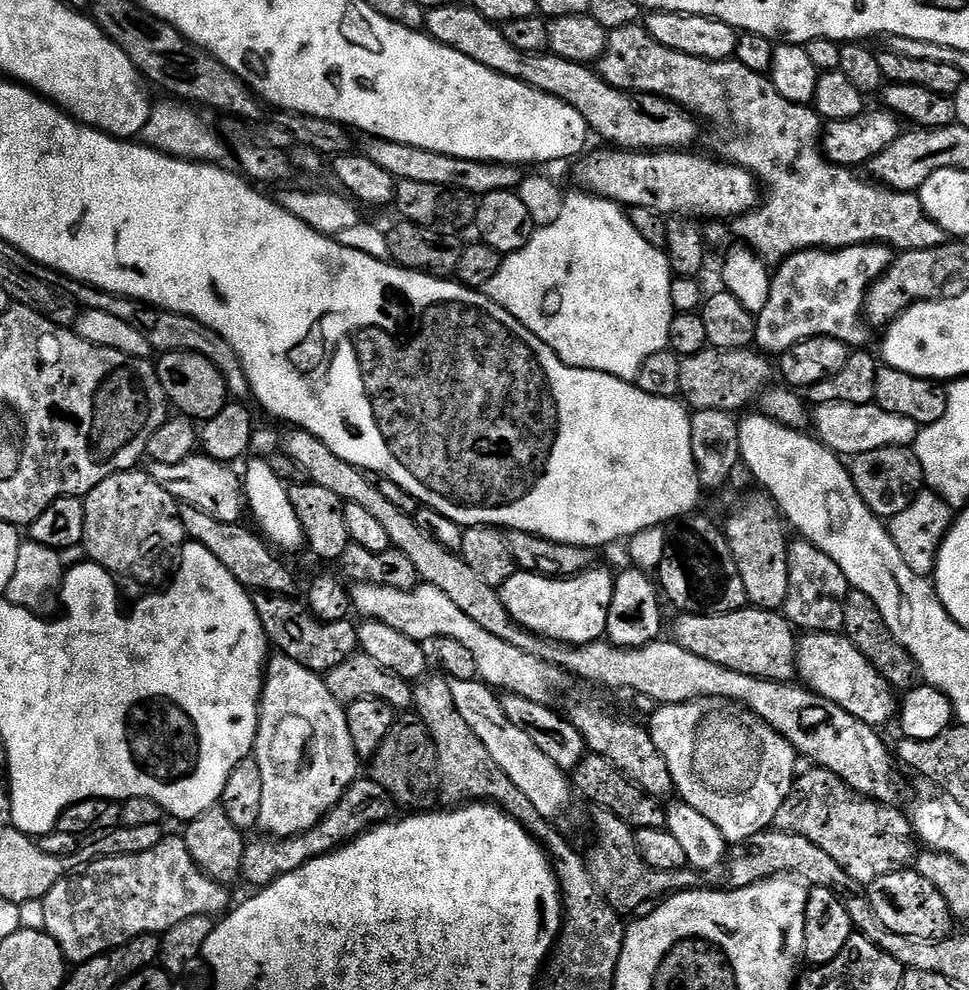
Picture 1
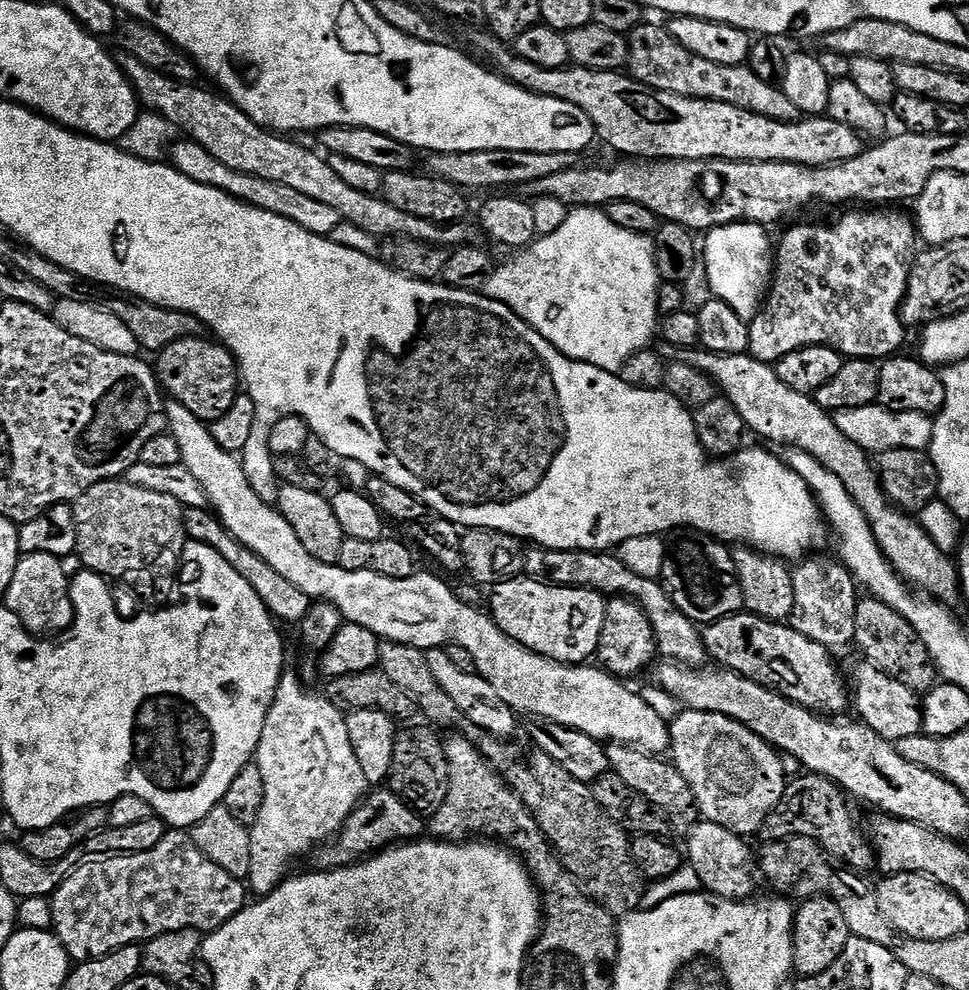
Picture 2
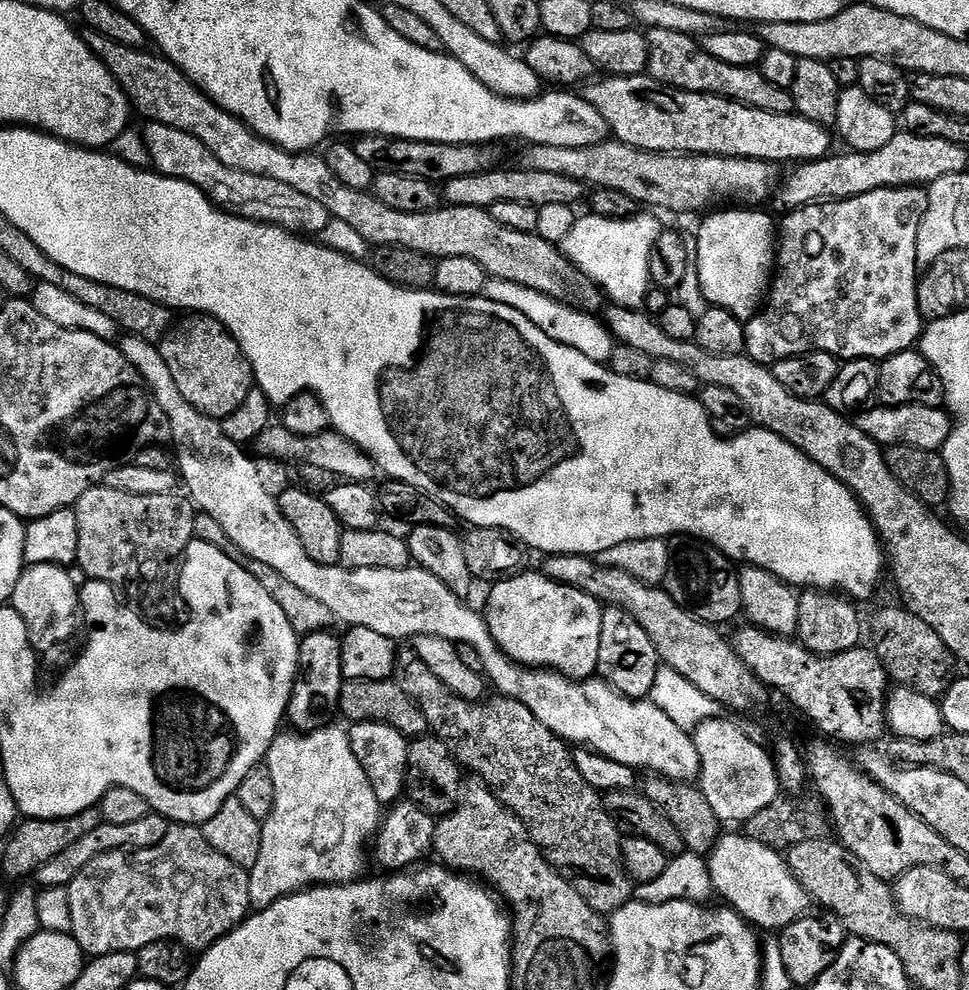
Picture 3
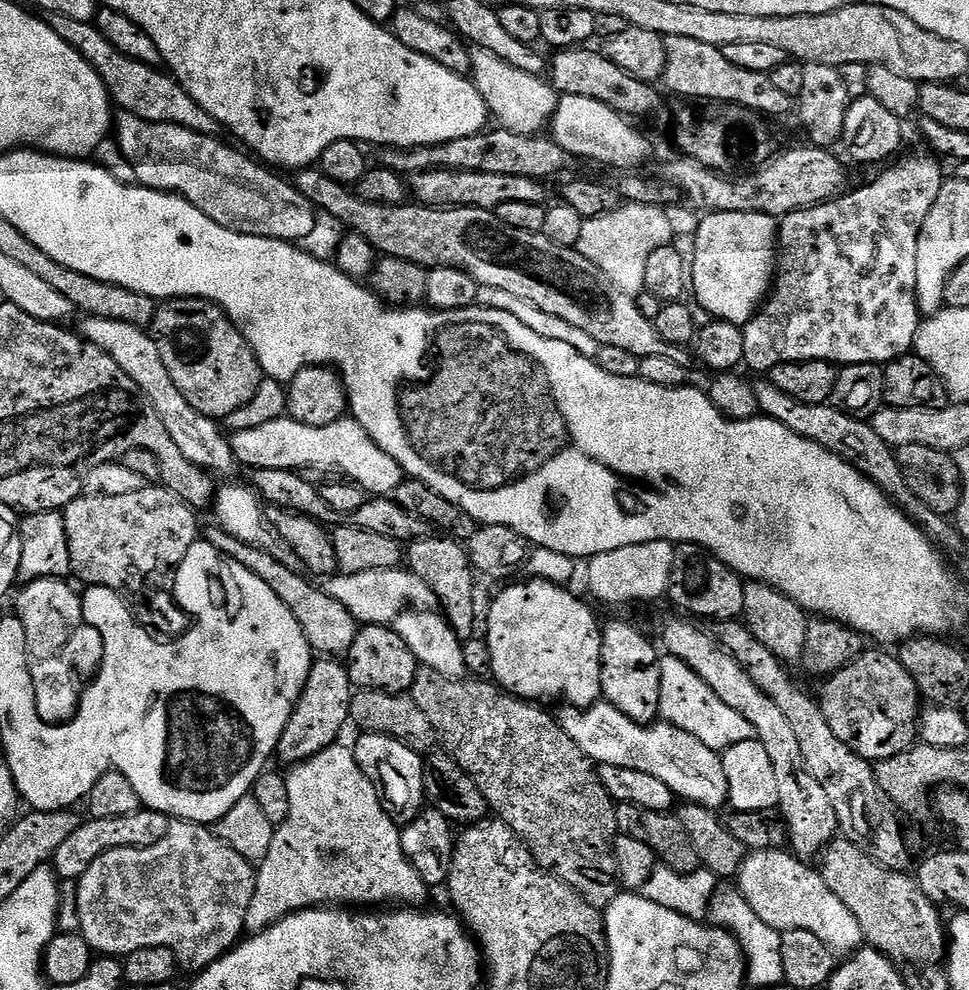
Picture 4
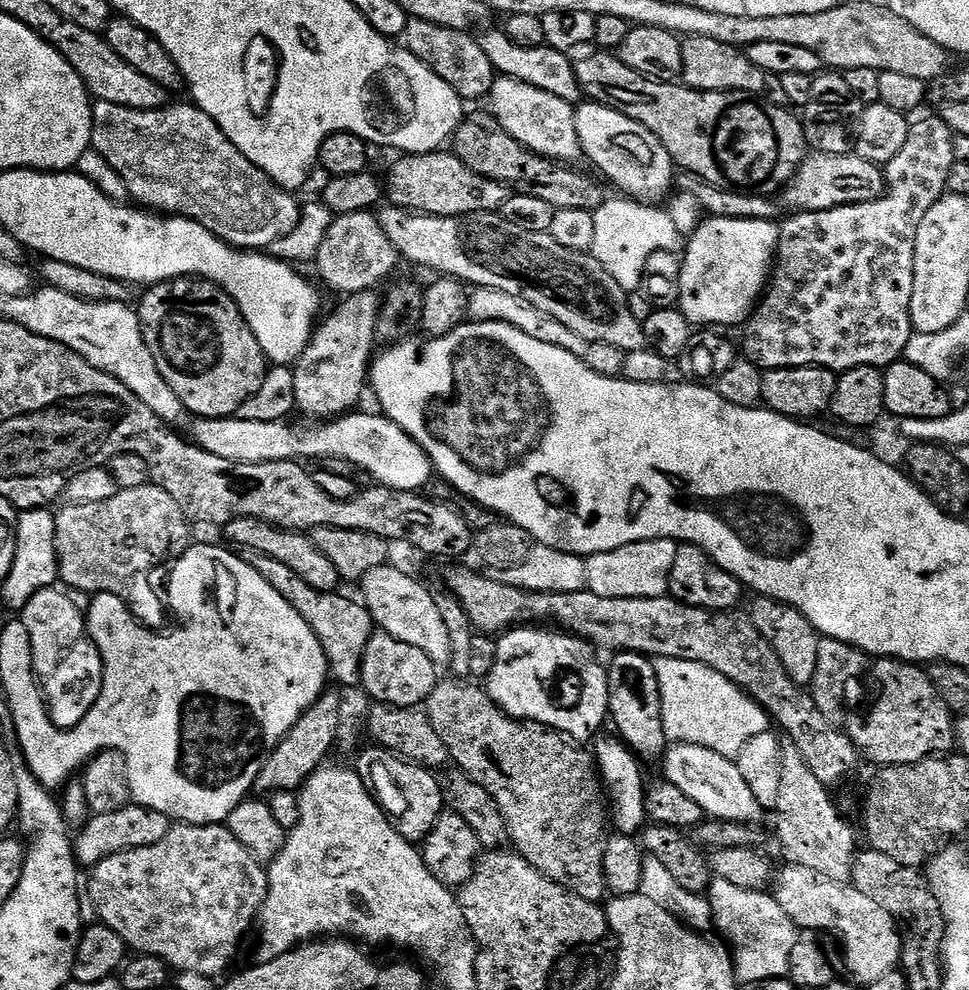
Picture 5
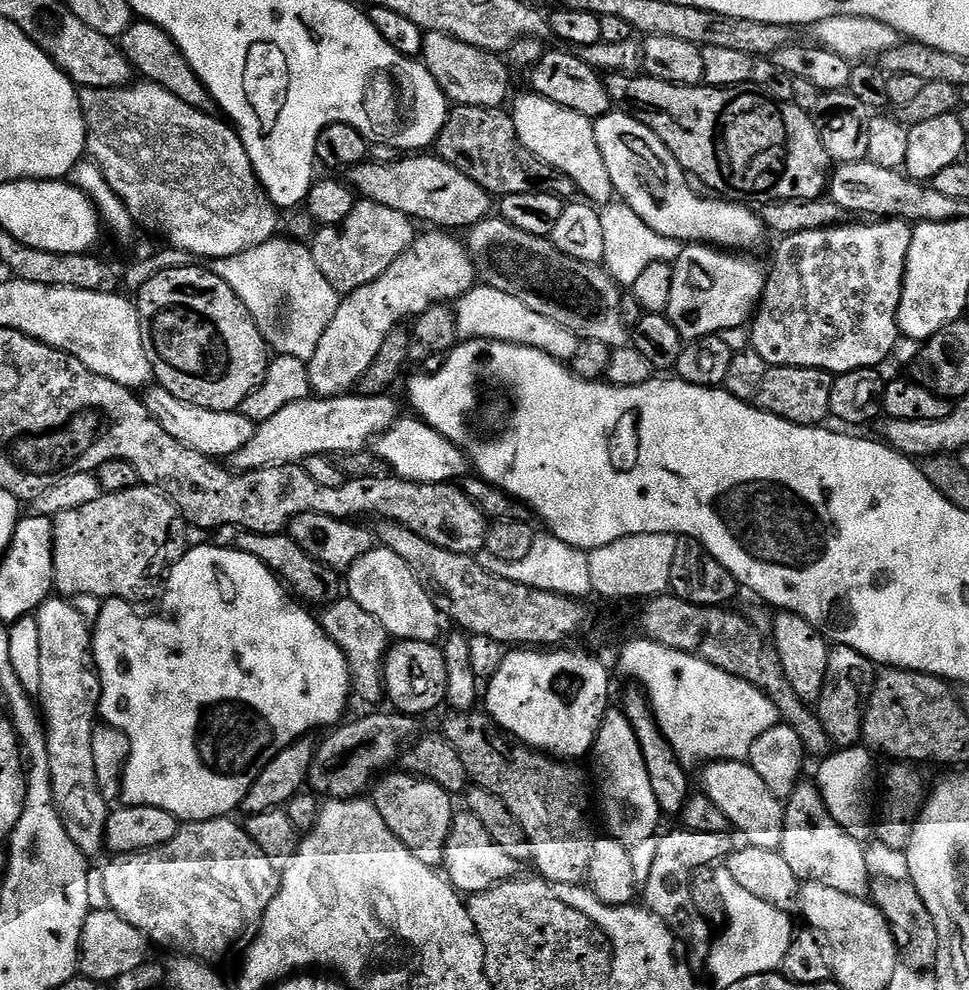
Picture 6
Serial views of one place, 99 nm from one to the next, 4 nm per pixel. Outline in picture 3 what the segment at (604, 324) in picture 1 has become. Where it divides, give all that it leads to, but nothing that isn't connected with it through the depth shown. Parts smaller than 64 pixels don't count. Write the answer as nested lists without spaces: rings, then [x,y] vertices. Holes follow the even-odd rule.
[[[591,214],[581,215],[574,230],[564,239],[562,251],[577,268],[581,269],[612,299],[613,305],[622,308],[643,309],[644,295],[650,281],[650,254],[662,225],[652,216],[637,215],[630,220],[611,220]],[[489,278],[484,287],[483,296],[490,302],[502,302],[502,306],[510,306],[518,310],[518,314],[526,314],[542,334],[554,338],[554,342],[562,342],[562,346],[570,346],[578,350],[578,354],[586,354],[596,364],[604,364],[612,356],[614,341],[612,333],[603,323],[600,324],[587,311],[563,304],[538,290],[530,290],[526,286],[518,286],[514,282]]]

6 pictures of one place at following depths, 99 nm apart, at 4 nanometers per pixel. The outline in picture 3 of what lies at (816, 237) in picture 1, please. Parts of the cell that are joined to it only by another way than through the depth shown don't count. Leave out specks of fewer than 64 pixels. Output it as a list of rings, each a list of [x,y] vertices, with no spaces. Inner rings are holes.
[[[649,28],[646,35],[648,38],[647,75],[660,84],[666,84],[670,88],[681,88],[687,92],[709,92],[767,112],[786,114],[793,111],[794,98],[791,91],[774,86],[774,83],[763,76],[759,67],[743,68],[729,66],[727,62],[718,62],[718,58],[706,54],[703,43],[697,37],[678,34],[674,30]]]

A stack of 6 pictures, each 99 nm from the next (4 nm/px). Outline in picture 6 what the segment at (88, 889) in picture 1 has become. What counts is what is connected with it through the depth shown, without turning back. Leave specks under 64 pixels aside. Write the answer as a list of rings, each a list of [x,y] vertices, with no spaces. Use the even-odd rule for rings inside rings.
[[[213,818],[185,823],[178,830],[178,834],[174,834],[174,838],[170,838],[170,842],[166,842],[166,846],[158,846],[145,852],[116,854],[111,859],[109,864],[103,865],[105,894],[109,898],[111,911],[126,918],[126,922],[130,922],[130,926],[142,930],[142,934],[147,936],[153,945],[161,944],[164,948],[172,948],[168,950],[173,953],[205,962],[217,962],[216,960],[222,959],[239,940],[247,941],[259,929],[270,902],[274,902],[274,898],[280,893],[281,869],[270,858],[266,858],[266,854],[262,854],[262,850],[258,850],[258,846],[254,846],[254,838],[250,838],[247,827],[240,825],[239,828],[232,818]]]

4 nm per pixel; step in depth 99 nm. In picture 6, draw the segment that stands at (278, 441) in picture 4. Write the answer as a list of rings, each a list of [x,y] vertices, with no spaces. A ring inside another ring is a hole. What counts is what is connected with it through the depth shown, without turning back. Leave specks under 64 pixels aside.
[[[159,386],[149,387],[143,393],[142,399],[150,410],[150,414],[162,426],[162,430],[170,434],[170,438],[178,438],[178,442],[190,446],[190,450],[198,450],[204,456],[230,458],[238,450],[242,450],[242,446],[246,446],[246,442],[250,442],[250,438],[254,438],[256,433],[256,425],[238,410],[219,412],[190,406],[174,398],[174,394],[170,394],[165,388]],[[419,418],[412,420],[397,419],[388,431],[375,441],[376,455],[384,459],[385,464],[395,475],[404,480],[413,480],[423,484],[446,484],[459,481],[469,475],[470,461],[464,451],[454,446],[438,430],[434,430]]]

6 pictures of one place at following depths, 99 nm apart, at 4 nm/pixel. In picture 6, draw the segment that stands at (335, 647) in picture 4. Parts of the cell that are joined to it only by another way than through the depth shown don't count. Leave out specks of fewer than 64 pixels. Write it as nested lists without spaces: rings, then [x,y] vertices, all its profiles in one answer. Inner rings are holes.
[[[341,598],[329,608],[323,609],[318,616],[320,628],[344,651],[348,659],[348,672],[352,675],[352,688],[365,700],[368,706],[376,706],[379,700],[385,699],[384,691],[384,658],[390,647],[390,637],[386,626],[374,618],[374,614],[362,610],[358,602],[350,598]]]

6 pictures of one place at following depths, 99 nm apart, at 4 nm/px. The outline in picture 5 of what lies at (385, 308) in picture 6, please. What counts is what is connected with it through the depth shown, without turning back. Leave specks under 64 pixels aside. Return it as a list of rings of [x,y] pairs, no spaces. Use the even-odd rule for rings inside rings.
[[[359,292],[339,302],[341,304],[328,317],[323,317],[324,325],[322,320],[294,365],[296,407],[308,416],[320,416],[316,418],[339,418],[359,405],[356,403],[363,398],[364,388],[366,392],[370,365],[378,348],[376,327],[382,307],[381,293]]]

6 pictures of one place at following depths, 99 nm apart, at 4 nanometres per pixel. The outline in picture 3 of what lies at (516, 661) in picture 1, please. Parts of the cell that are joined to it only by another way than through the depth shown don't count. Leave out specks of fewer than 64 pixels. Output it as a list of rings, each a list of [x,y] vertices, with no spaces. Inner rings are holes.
[[[125,335],[123,339],[119,341],[118,347],[120,353],[126,358],[128,367],[136,373],[143,387],[151,392],[158,406],[162,406],[166,414],[172,431],[171,443],[176,444],[174,460],[178,465],[178,476],[183,487],[184,484],[188,487],[187,495],[200,512],[210,514],[210,518],[214,518],[214,522],[218,522],[218,526],[226,530],[226,534],[230,534],[230,542],[234,542],[238,550],[246,550],[250,558],[255,558],[258,562],[278,570],[282,578],[294,582],[294,586],[310,594],[310,598],[318,598],[318,602],[323,602],[330,609],[330,614],[334,614],[341,625],[344,623],[344,626],[354,628],[366,626],[366,630],[386,634],[386,638],[397,642],[408,642],[417,636],[437,636],[446,638],[451,644],[474,646],[474,650],[478,650],[478,658],[482,658],[483,675],[487,683],[491,687],[493,684],[497,688],[495,691],[505,696],[507,700],[522,702],[522,706],[526,706],[526,710],[530,710],[530,714],[534,714],[534,718],[538,718],[538,722],[542,722],[546,730],[550,730],[569,745],[591,748],[593,752],[602,754],[606,758],[614,758],[614,762],[622,762],[637,770],[645,768],[645,773],[664,776],[667,780],[692,782],[699,777],[700,759],[695,739],[684,732],[682,726],[670,722],[670,717],[662,710],[658,710],[658,706],[654,706],[651,699],[626,698],[599,678],[569,680],[567,676],[562,676],[558,672],[543,668],[527,668],[525,664],[514,663],[498,646],[498,642],[494,642],[483,615],[477,609],[475,612],[474,609],[467,608],[464,605],[467,603],[461,597],[455,596],[445,584],[438,582],[434,574],[415,566],[402,570],[350,570],[339,566],[331,568],[314,562],[314,558],[306,554],[306,546],[302,546],[302,538],[294,534],[294,526],[286,522],[274,492],[272,496],[271,490],[264,485],[264,476],[260,473],[259,466],[244,453],[247,451],[241,445],[230,442],[230,438],[226,438],[226,434],[220,428],[220,421],[194,410],[194,406],[190,406],[190,402],[182,398],[182,390],[178,390],[177,384],[174,383],[170,369],[166,366],[166,358],[162,358],[159,347],[137,336]]]

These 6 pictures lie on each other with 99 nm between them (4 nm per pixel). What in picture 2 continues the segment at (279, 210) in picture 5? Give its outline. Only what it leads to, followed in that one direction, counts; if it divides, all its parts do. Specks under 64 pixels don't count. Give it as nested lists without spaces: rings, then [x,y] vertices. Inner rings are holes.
[[[177,139],[170,153],[170,164],[194,182],[222,190],[236,200],[246,202],[258,210],[270,210],[270,214],[290,218],[295,224],[302,226],[302,230],[310,230],[310,234],[331,237],[332,231],[342,223],[338,210],[332,209],[331,206],[309,198],[307,194],[301,194],[291,186],[281,186],[279,182],[266,182],[262,178],[254,178],[238,170],[230,170],[230,166],[222,166],[222,162],[214,158],[214,154],[202,150],[202,146],[198,146],[198,142],[193,140]]]

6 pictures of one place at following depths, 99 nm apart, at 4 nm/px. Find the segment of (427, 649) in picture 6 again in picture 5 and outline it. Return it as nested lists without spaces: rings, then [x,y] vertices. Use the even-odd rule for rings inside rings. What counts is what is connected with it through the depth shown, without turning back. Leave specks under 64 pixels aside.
[[[373,631],[370,642],[362,654],[359,687],[369,696],[369,701],[377,704],[391,704],[393,708],[415,708],[423,705],[438,683],[438,665],[432,661],[430,654],[398,642],[388,632]]]

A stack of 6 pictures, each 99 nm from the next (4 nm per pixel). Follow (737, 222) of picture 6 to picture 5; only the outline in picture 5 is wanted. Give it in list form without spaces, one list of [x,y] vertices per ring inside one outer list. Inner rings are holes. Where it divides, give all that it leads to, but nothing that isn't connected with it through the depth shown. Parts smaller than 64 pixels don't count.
[[[584,102],[576,108],[576,125],[581,153],[586,155],[586,160],[588,156],[589,162],[597,168],[595,171],[609,185],[617,184],[625,197],[641,204],[664,204],[668,191],[674,188],[674,165],[666,146],[662,146],[662,142],[654,138],[646,126],[634,122],[634,118],[626,118],[626,114],[607,104],[595,102]]]

